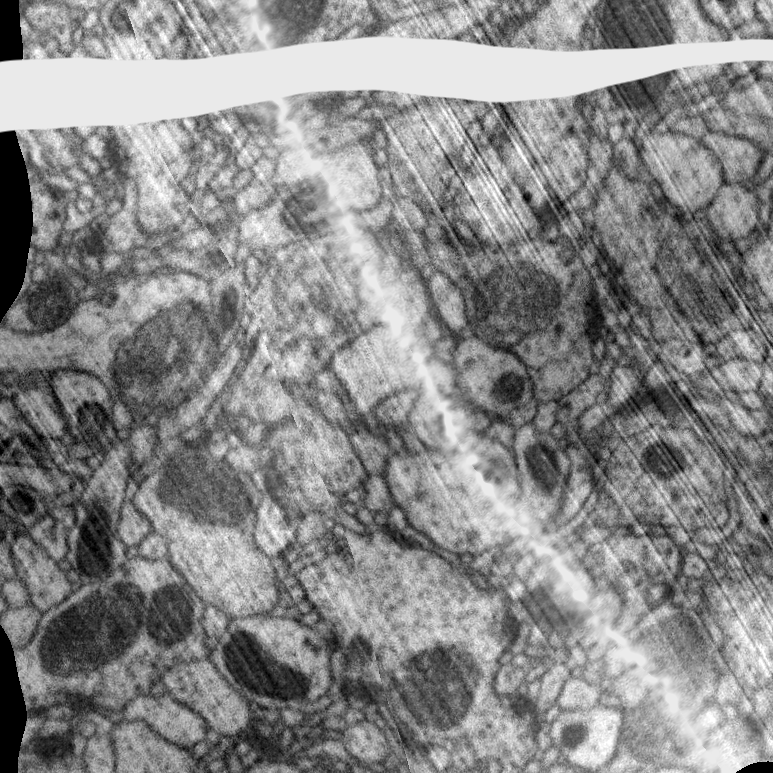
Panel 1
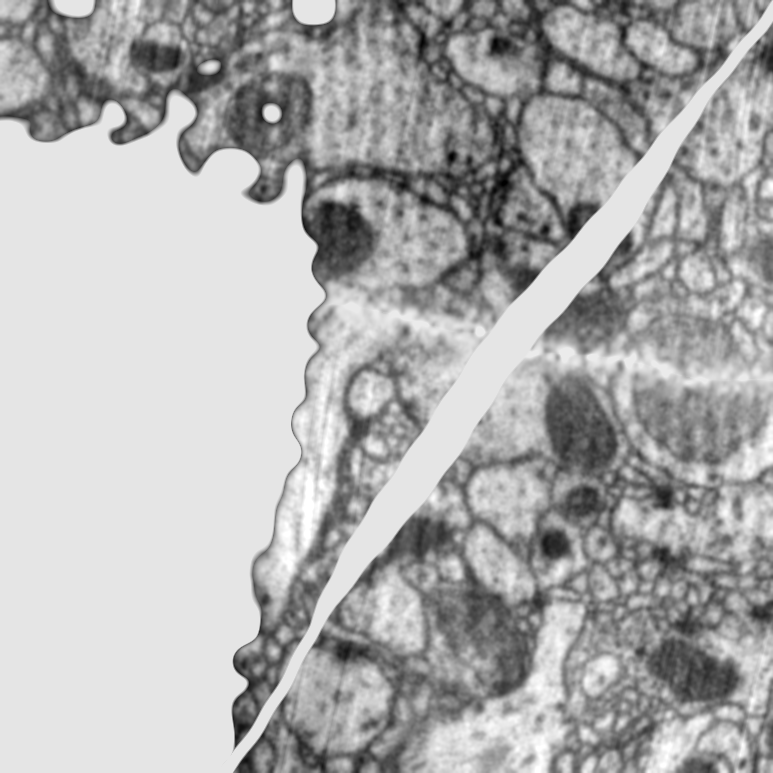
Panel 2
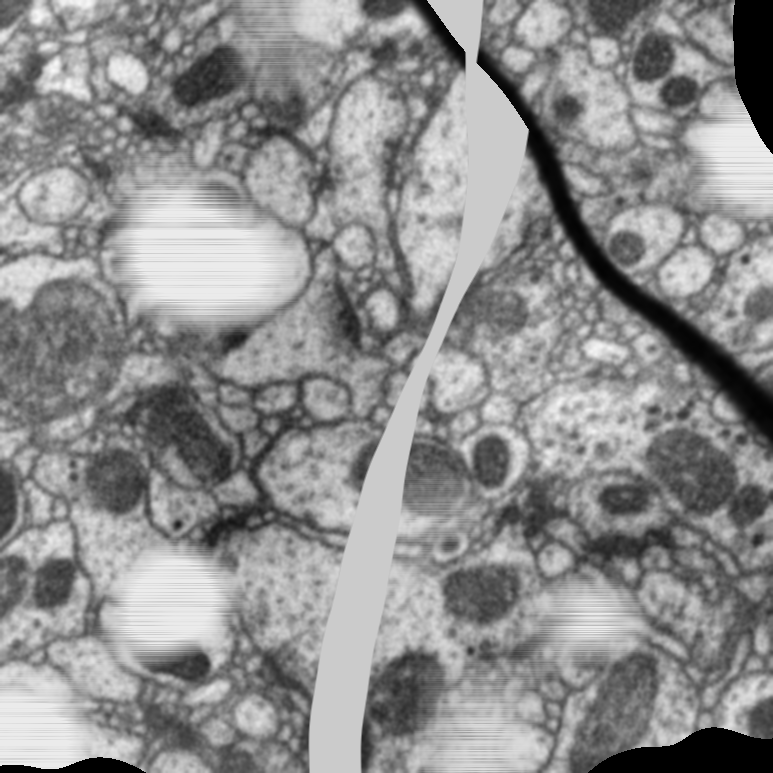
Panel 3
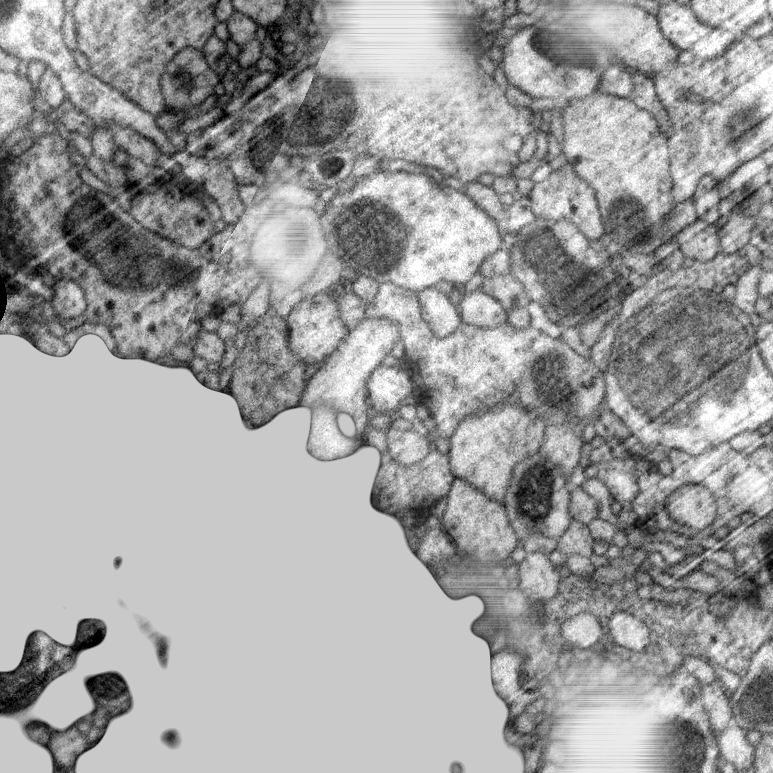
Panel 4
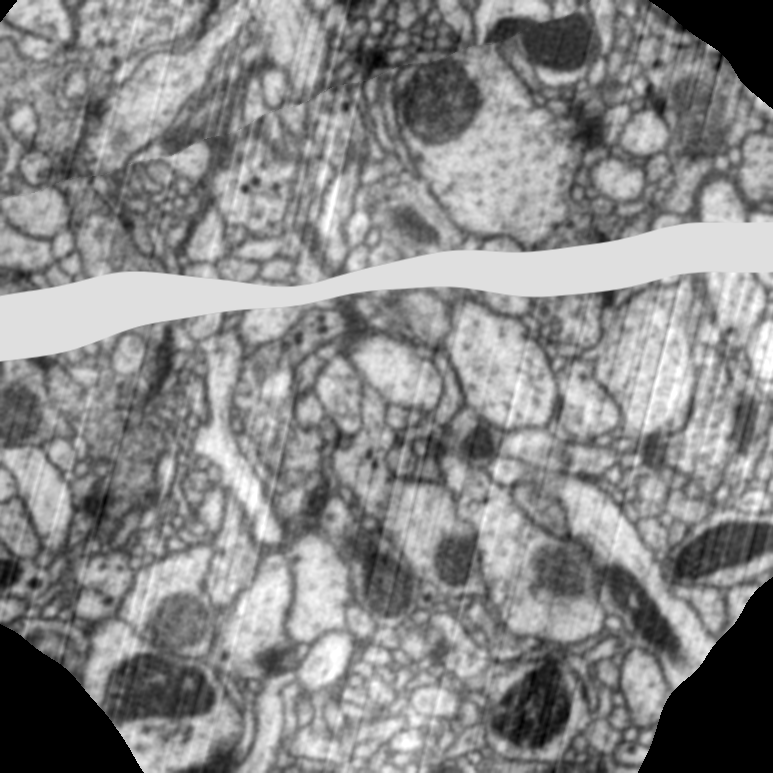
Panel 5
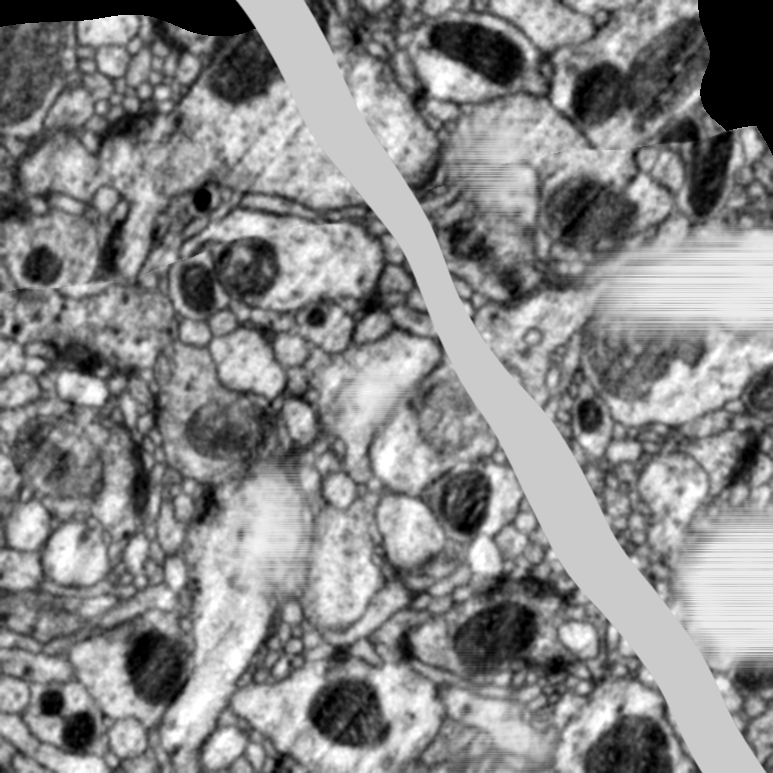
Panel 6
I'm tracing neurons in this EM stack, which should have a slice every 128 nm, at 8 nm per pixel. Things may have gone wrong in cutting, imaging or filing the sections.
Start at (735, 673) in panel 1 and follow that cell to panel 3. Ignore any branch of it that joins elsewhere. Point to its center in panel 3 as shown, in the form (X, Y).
(707, 628)

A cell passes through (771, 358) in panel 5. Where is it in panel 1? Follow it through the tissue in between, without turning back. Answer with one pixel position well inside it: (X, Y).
(174, 721)

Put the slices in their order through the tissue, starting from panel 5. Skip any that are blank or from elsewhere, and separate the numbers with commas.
5, 2, 4, 3, 6, 1

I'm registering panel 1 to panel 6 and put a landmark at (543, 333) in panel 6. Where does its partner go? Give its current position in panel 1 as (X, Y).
(263, 373)

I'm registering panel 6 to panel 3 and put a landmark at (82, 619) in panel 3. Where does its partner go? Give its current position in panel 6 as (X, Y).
(558, 68)

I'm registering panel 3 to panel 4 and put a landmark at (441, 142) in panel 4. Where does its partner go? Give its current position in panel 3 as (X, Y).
(303, 559)

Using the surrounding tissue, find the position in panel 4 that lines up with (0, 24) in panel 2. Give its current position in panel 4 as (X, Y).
(11, 50)

